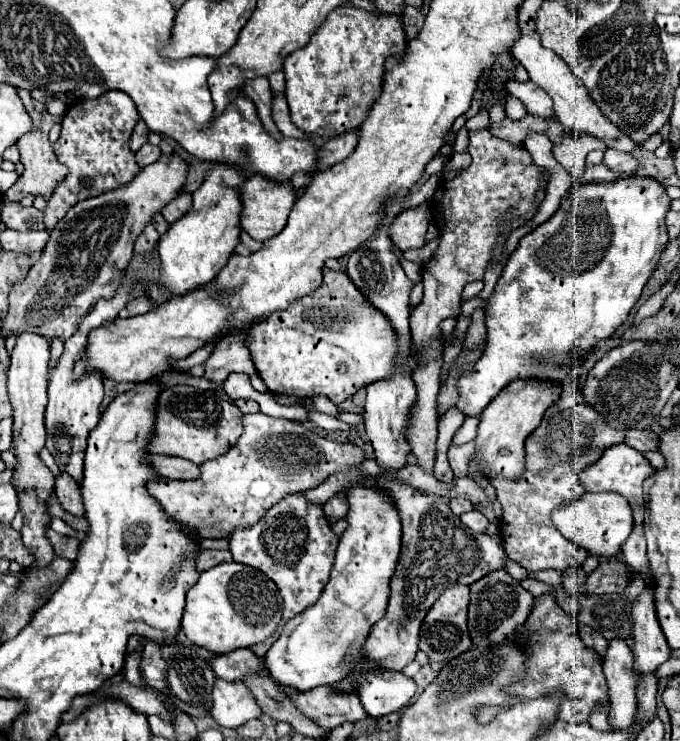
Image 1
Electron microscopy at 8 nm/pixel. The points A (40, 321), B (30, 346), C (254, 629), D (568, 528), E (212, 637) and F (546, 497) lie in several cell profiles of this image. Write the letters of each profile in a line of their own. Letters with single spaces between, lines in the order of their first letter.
A
B
C E
D
F

